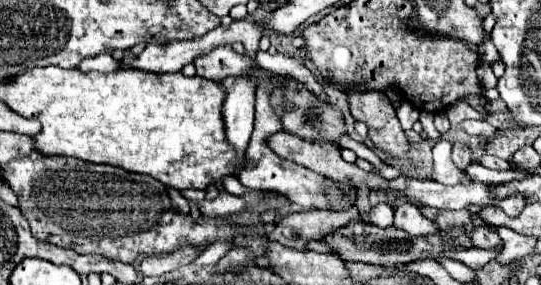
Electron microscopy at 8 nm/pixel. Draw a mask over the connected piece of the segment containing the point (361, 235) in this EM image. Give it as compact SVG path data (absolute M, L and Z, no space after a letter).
M354 220L350 224L346 224L344 228L338 228L332 234L326 234L322 238L324 244L328 244L328 248L332 250L334 256L340 256L346 262L366 262L366 264L408 264L420 258L438 258L442 256L442 248L444 246L456 246L456 244L448 244L442 242L438 236L422 236L422 238L414 238L410 234L404 234L402 230L396 230L394 226L390 228L378 228L374 224L366 224L362 220Z

